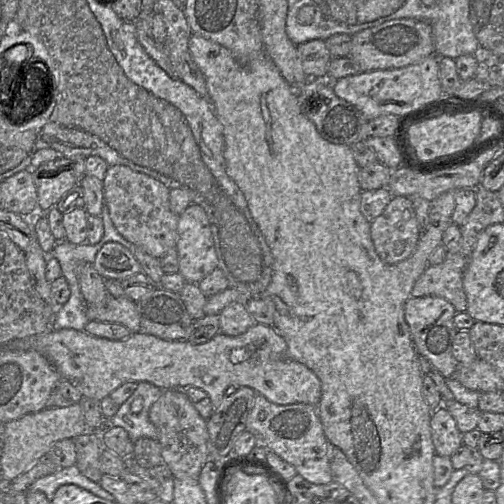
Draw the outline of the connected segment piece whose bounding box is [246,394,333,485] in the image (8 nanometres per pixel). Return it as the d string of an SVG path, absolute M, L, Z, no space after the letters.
M255 394L246 419L246 430L256 437L256 446L262 445L276 453L308 482L322 485L333 481L330 470L331 444L324 434L316 406L305 403L278 405L261 394Z

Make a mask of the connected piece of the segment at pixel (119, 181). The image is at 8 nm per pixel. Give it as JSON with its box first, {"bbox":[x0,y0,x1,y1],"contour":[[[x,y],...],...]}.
{"bbox":[103,165,178,258],"contour":[[[125,165],[109,166],[103,179],[104,205],[116,230],[146,253],[161,258],[177,241],[178,216],[170,209],[169,191],[159,180]]]}

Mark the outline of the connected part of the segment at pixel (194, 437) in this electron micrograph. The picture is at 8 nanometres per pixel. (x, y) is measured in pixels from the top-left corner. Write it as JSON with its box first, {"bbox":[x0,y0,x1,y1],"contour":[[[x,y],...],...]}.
{"bbox":[149,389,209,480],"contour":[[[167,389],[149,411],[161,445],[161,456],[174,478],[197,480],[203,465],[209,460],[206,419],[195,409],[194,403],[182,389]]]}

